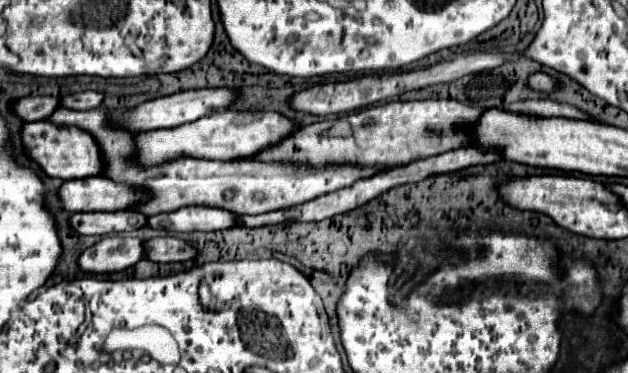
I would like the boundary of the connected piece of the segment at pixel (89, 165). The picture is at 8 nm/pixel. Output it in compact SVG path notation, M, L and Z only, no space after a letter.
M47 120L43 122L27 122L21 128L21 144L29 160L37 162L41 170L51 178L71 180L71 178L87 178L101 174L101 158L95 140L79 128L55 126Z

